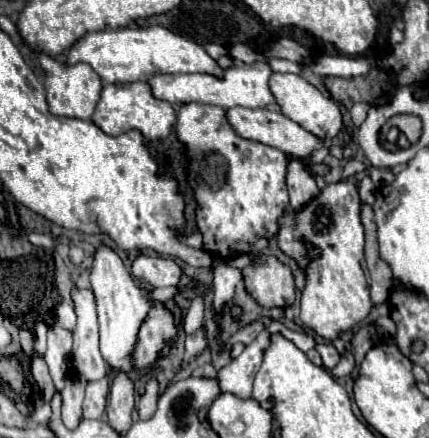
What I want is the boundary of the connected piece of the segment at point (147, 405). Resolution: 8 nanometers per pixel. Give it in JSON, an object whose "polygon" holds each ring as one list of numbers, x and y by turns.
{"polygon":[[149,379,147,387,145,387,145,395,139,399,139,419,149,419,153,417,155,409,157,409,157,393,159,393,159,385,157,379]]}

